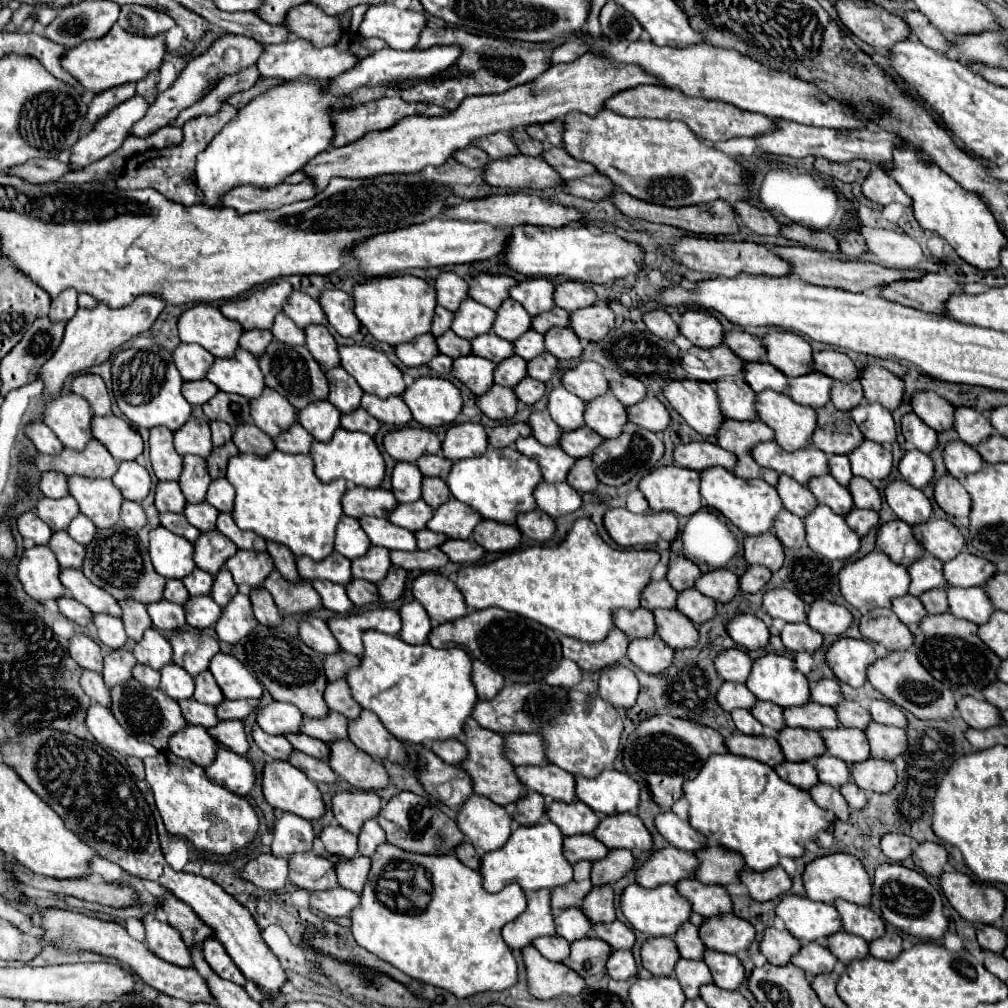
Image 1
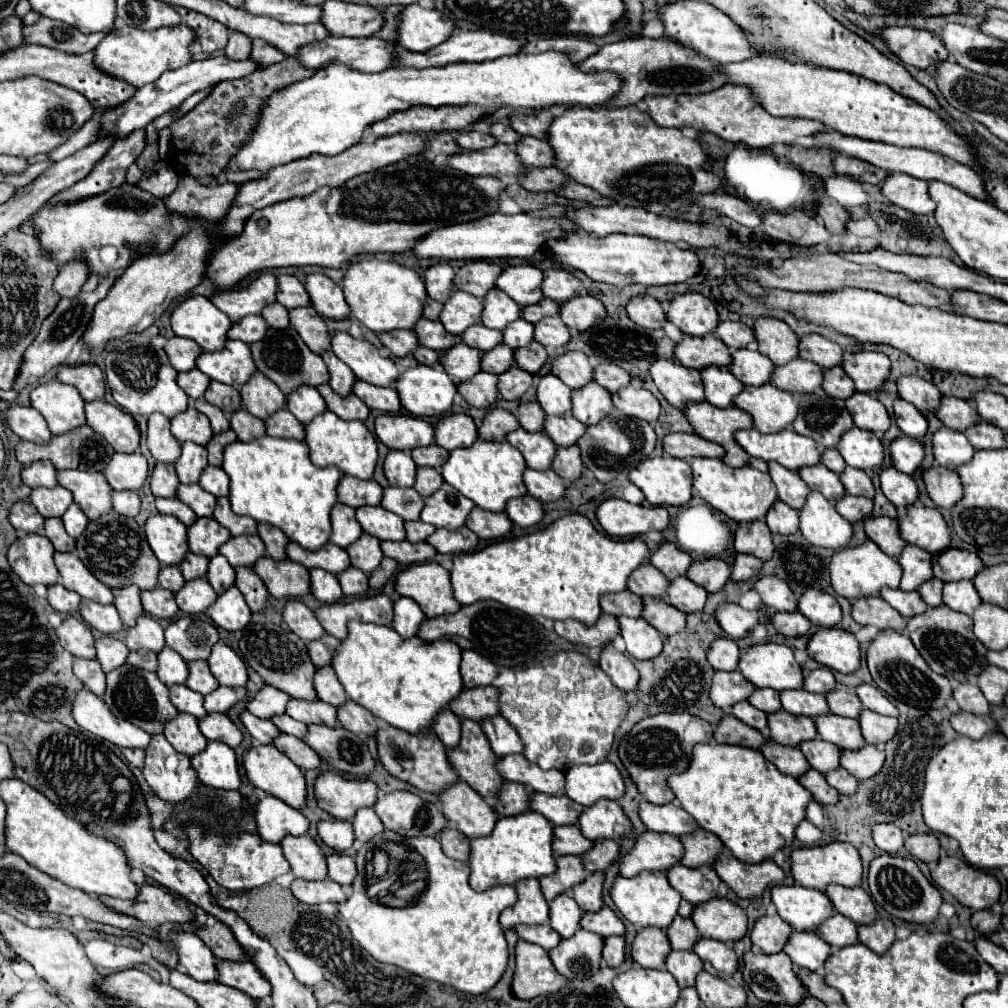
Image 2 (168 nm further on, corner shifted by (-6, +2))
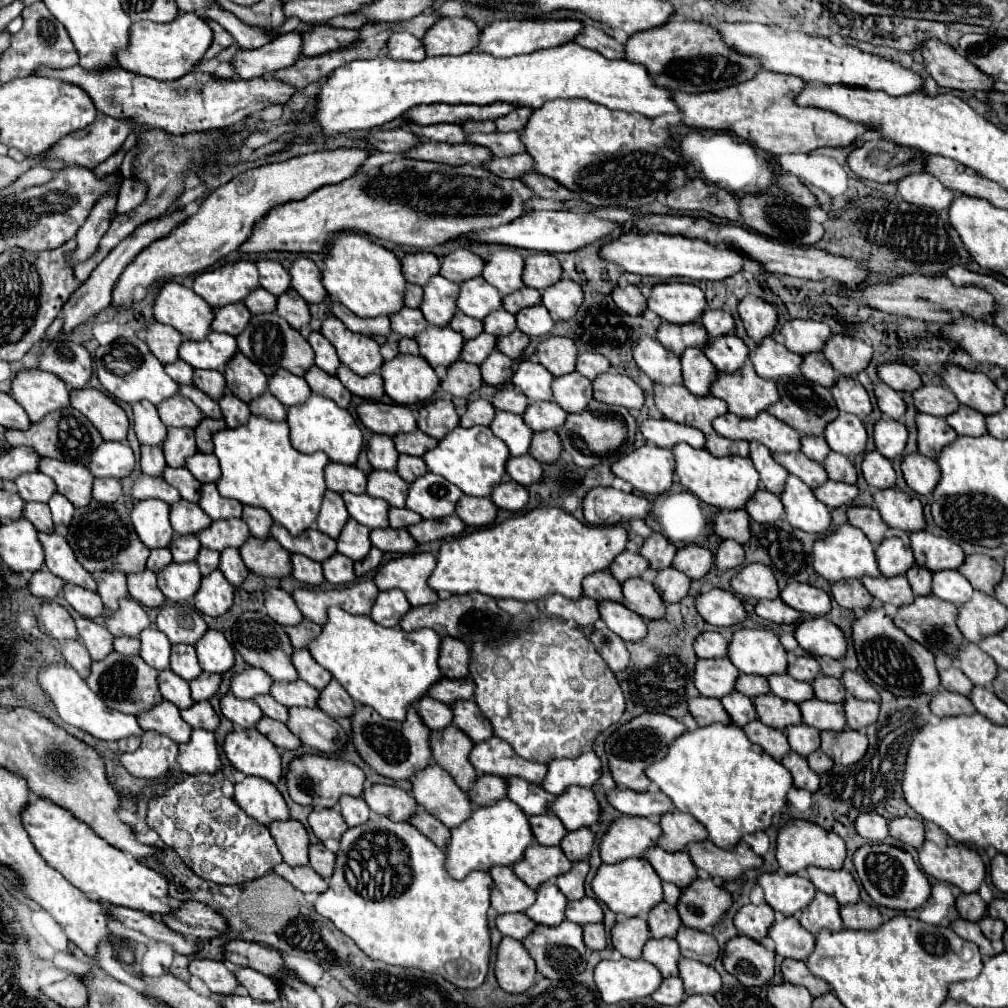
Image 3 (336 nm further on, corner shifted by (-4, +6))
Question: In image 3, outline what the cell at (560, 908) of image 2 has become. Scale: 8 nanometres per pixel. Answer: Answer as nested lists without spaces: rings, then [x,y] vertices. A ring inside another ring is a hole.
[[[546,881],[536,889],[534,905],[528,907],[524,913],[536,923],[556,927],[564,921],[564,905],[566,905],[566,897],[560,893],[560,889],[556,889],[554,883]]]

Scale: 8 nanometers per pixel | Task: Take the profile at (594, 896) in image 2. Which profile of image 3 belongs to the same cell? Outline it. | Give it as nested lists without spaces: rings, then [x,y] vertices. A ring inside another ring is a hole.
[[[580,859],[572,865],[572,869],[568,873],[562,873],[556,877],[556,885],[558,889],[566,895],[566,899],[576,901],[580,897],[584,897],[584,879],[588,875],[588,861]]]

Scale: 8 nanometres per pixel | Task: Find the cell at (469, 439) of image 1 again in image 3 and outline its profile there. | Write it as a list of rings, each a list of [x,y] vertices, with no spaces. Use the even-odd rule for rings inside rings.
[[[436,399],[422,405],[418,411],[418,429],[434,439],[446,437],[454,427],[458,427],[458,413],[452,405],[452,401]]]

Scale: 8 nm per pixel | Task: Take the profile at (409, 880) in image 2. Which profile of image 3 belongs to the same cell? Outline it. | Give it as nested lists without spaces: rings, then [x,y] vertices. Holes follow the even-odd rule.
[[[372,815],[364,825],[346,829],[336,851],[334,873],[328,879],[328,889],[314,901],[316,913],[330,919],[336,929],[350,937],[368,957],[388,965],[416,967],[426,973],[442,975],[462,989],[476,989],[488,973],[490,933],[486,911],[490,907],[490,877],[488,873],[472,871],[462,881],[444,873],[444,851],[406,821],[394,823],[388,817]]]

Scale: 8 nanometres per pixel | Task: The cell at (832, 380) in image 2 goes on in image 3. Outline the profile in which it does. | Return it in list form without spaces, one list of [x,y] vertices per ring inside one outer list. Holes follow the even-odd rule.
[[[820,351],[802,355],[800,371],[802,371],[804,377],[808,377],[810,381],[820,383],[820,385],[824,385],[824,387],[830,387],[832,381],[836,379],[836,371],[832,369],[832,365],[828,365],[828,361],[822,357]]]

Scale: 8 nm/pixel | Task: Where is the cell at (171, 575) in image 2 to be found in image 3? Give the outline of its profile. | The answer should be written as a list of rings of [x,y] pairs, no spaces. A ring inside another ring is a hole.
[[[152,549],[150,551],[150,557],[146,561],[146,567],[152,569],[152,571],[160,571],[164,565],[170,565],[172,563],[172,553],[170,549]]]

